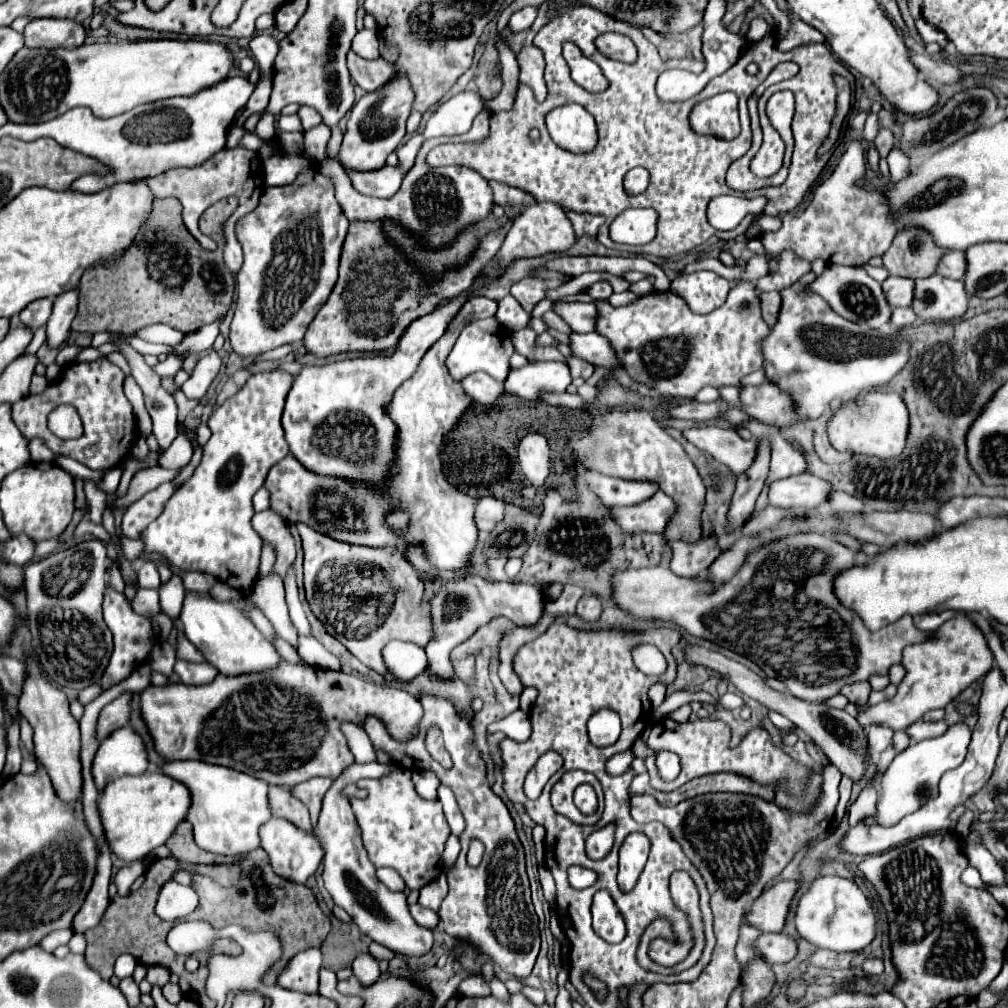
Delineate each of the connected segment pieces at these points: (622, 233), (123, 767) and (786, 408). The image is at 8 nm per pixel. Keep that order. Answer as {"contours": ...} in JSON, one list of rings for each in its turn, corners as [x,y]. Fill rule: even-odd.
{"contours":[[[[630,208],[610,224],[610,238],[618,244],[646,244],[657,233],[658,212],[651,208]]],[[[128,726],[114,730],[100,748],[92,762],[92,776],[96,790],[102,792],[104,786],[120,776],[138,776],[148,768],[146,750],[142,738]]],[[[770,382],[742,388],[740,402],[742,402],[742,412],[764,424],[776,424],[784,428],[796,420],[790,396]]]]}

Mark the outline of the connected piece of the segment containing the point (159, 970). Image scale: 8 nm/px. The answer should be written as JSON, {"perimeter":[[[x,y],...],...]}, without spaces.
{"perimeter":[[[148,966],[148,976],[146,980],[152,984],[152,986],[164,986],[166,984],[166,968],[162,966]]]}

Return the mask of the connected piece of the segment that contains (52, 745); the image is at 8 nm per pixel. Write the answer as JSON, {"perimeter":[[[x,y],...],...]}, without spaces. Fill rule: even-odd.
{"perimeter":[[[28,664],[28,678],[24,684],[24,692],[20,696],[20,712],[26,716],[34,730],[34,756],[46,768],[56,796],[62,804],[74,804],[82,798],[82,764],[80,764],[80,728],[68,710],[68,698],[62,690],[48,684],[38,664]]]}

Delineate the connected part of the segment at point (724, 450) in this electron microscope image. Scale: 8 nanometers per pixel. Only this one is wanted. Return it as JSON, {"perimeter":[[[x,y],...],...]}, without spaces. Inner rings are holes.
{"perimeter":[[[702,426],[686,428],[682,436],[702,452],[712,454],[714,460],[728,466],[734,474],[742,474],[754,460],[756,440],[742,440],[736,430]]]}

